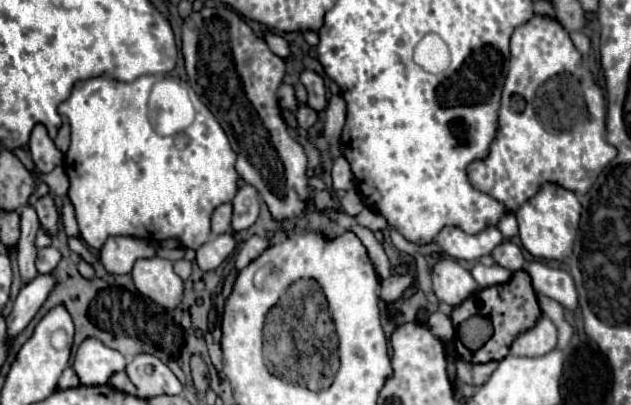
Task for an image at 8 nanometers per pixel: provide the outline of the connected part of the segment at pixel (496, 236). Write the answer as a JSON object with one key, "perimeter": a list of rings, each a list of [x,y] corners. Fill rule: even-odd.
{"perimeter":[[[490,225],[488,229],[474,235],[466,235],[458,227],[444,227],[444,231],[440,231],[440,235],[436,237],[436,243],[444,253],[464,261],[476,261],[482,255],[490,255],[492,249],[502,241],[504,237],[496,225]]]}

